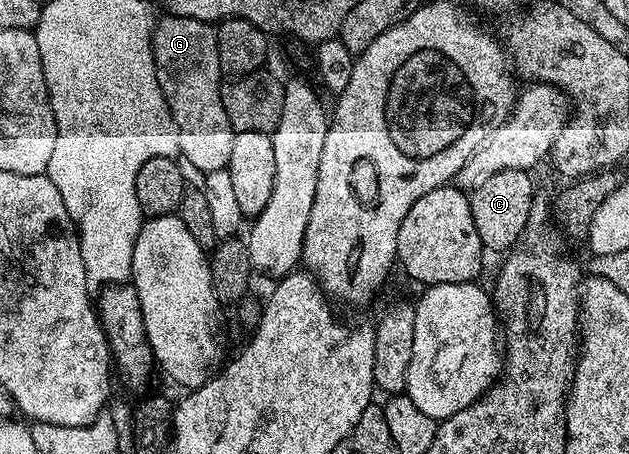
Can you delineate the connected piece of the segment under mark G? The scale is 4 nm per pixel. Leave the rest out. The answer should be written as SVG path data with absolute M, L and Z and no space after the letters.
M163 16L155 23L155 30L151 33L151 51L153 52L153 60L155 61L155 71L157 72L157 84L161 84L161 92L165 96L165 100L169 104L169 112L173 116L173 120L177 124L177 136L179 137L179 153L182 161L193 169L200 170L200 175L205 176L209 172L217 172L218 170L227 169L229 164L229 155L233 153L233 140L235 139L235 129L229 124L229 116L225 116L225 104L221 104L221 71L219 68L219 57L217 56L217 36L215 35L216 27L209 22L201 20L193 20L192 18L173 18Z

